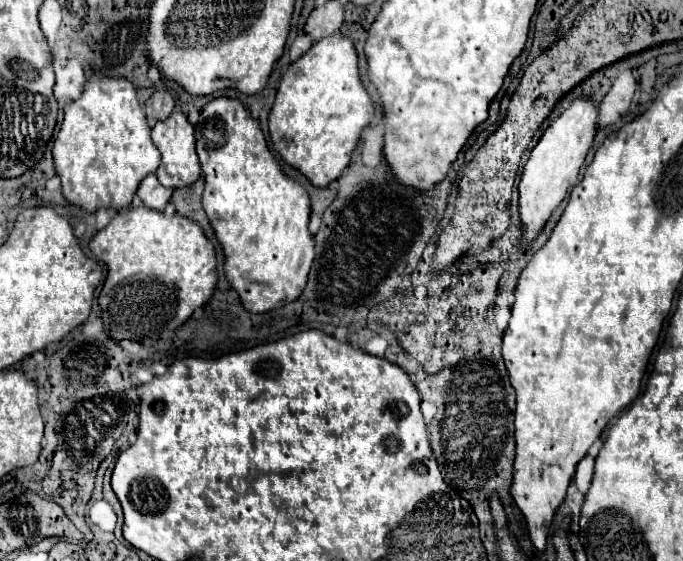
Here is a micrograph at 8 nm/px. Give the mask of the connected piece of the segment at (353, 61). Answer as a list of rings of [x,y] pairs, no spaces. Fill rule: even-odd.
[[[336,33],[316,41],[298,61],[294,61],[288,67],[288,71],[280,79],[276,101],[268,121],[270,121],[272,143],[276,151],[282,155],[282,159],[288,165],[296,167],[302,175],[306,175],[312,185],[326,187],[334,179],[338,179],[340,173],[348,167],[352,159],[352,151],[360,141],[360,133],[372,121],[372,117],[374,117],[374,103],[360,79],[358,53],[354,41],[346,35]]]

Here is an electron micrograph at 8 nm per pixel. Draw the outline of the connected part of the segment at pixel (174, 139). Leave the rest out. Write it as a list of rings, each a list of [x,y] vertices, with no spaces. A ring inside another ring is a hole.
[[[178,111],[164,121],[156,121],[156,125],[152,127],[152,141],[162,153],[162,161],[156,171],[156,177],[162,181],[164,187],[178,189],[178,187],[194,183],[200,177],[200,161],[198,161],[196,145],[194,145],[194,127],[184,113]]]

